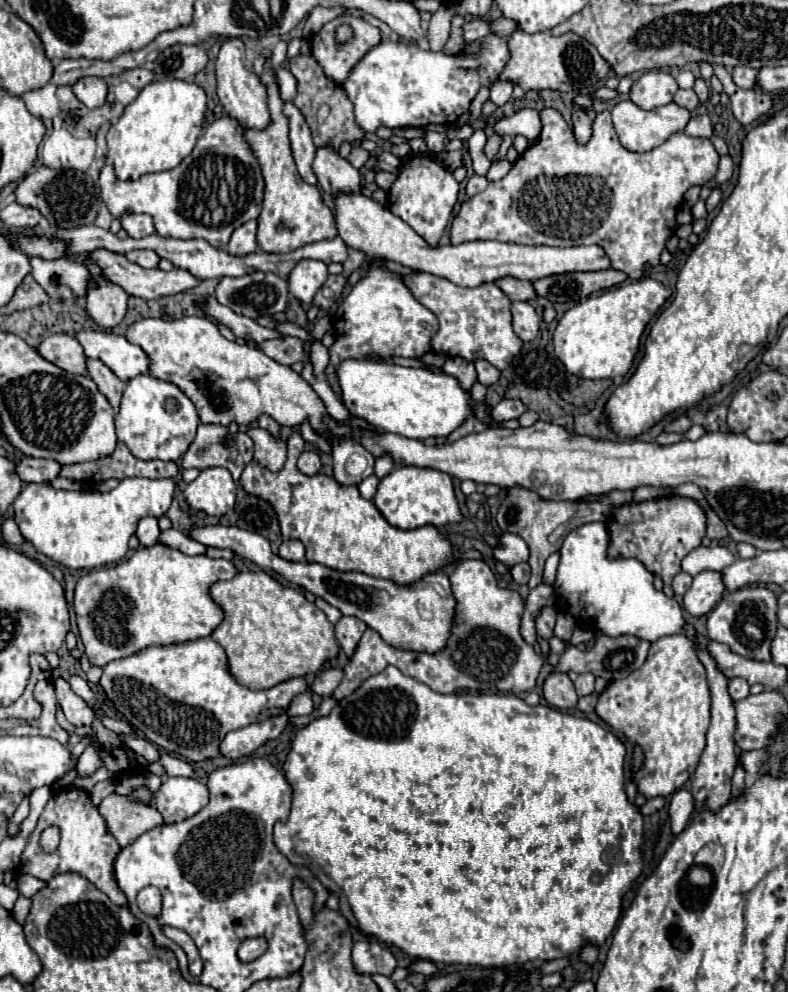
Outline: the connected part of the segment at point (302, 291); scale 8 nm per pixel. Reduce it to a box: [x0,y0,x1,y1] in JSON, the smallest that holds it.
[288,260,328,304]

